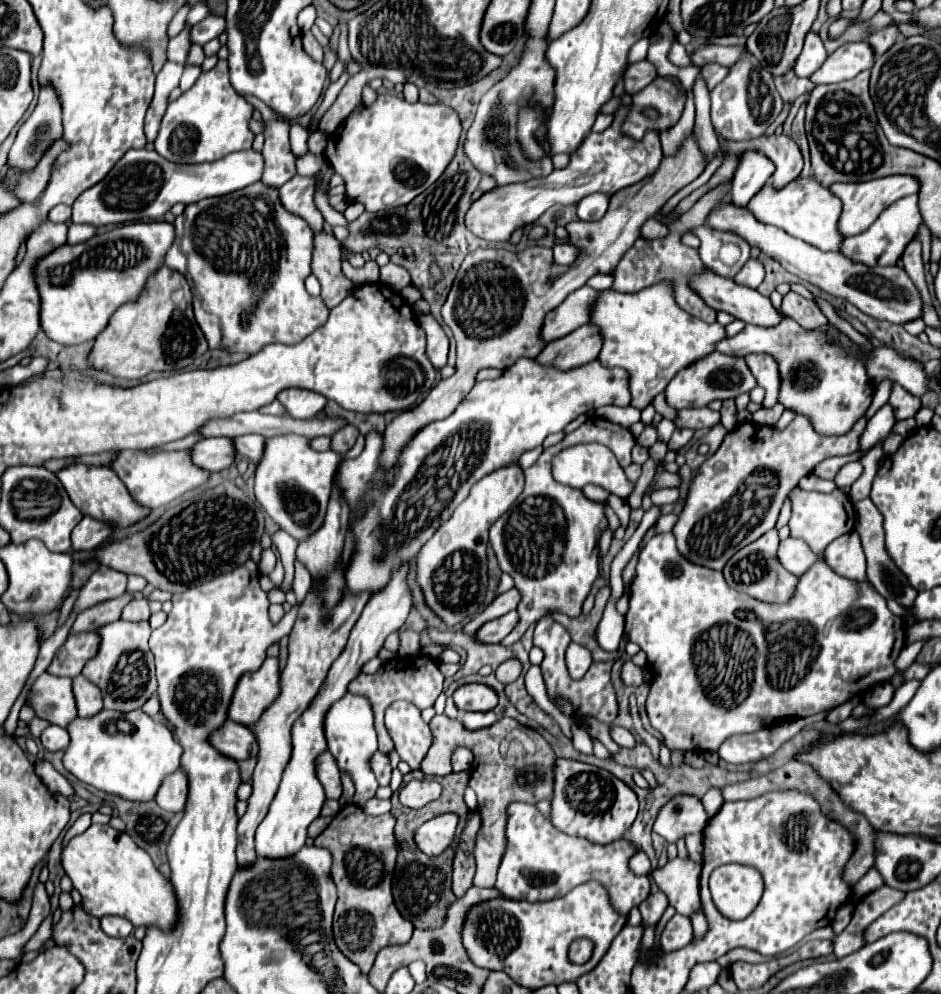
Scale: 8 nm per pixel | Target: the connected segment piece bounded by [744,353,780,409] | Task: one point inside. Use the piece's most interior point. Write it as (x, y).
(761, 364)

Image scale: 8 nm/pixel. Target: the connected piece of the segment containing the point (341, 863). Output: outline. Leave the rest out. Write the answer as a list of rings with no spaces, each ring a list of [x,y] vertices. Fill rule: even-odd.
[[[344,805],[332,819],[332,823],[314,839],[316,847],[324,847],[332,853],[332,881],[338,891],[338,901],[336,901],[336,911],[334,911],[334,941],[338,949],[354,963],[360,967],[364,975],[368,975],[370,967],[374,965],[374,959],[382,947],[388,945],[404,945],[412,937],[412,923],[400,915],[400,911],[394,905],[392,891],[390,891],[390,881],[394,873],[394,863],[396,863],[396,839],[394,839],[394,823],[396,819],[392,813],[386,815],[366,815],[362,807],[356,805]]]

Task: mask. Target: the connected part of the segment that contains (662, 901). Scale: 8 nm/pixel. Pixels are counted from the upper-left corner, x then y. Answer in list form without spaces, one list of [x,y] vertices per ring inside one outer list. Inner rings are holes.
[[[662,891],[652,893],[648,899],[644,899],[644,901],[640,903],[640,907],[638,907],[640,913],[642,913],[642,921],[644,921],[644,925],[650,927],[652,923],[658,923],[666,907],[668,907],[668,899],[664,897]]]

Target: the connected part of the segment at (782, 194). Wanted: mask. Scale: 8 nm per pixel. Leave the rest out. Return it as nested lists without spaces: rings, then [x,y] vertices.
[[[796,177],[782,189],[774,189],[772,183],[766,183],[760,189],[760,193],[756,193],[750,199],[746,209],[750,209],[760,223],[780,227],[788,235],[798,237],[822,251],[838,251],[840,247],[842,237],[836,229],[836,221],[840,217],[842,203],[826,187],[822,187],[814,177]]]

